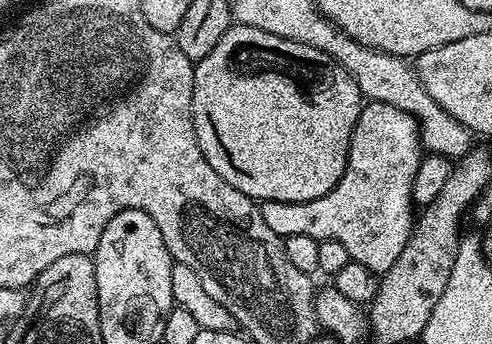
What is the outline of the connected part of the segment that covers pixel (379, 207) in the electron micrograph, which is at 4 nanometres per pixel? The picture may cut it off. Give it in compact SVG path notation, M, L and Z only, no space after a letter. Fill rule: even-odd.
M366 101L355 132L351 132L347 168L339 184L319 200L262 202L261 215L271 232L282 236L302 234L318 242L335 240L347 248L352 261L363 264L372 274L383 275L399 260L399 252L407 248L407 240L413 234L413 185L422 157L417 119L403 112L403 108L395 108L395 104Z

